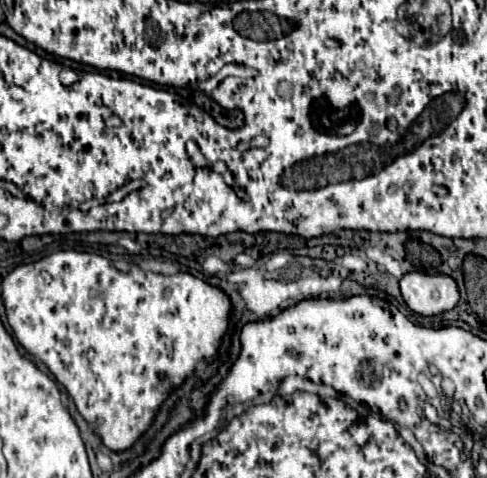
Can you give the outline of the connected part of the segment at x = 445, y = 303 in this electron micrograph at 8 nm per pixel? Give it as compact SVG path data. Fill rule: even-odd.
M409 272L401 278L399 286L407 306L423 316L447 312L459 302L457 282L447 274Z

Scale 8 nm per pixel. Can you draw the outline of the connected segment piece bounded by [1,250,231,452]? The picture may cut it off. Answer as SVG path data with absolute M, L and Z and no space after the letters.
M63 250L63 252L55 252L49 254L45 258L41 258L39 262L33 264L23 264L17 266L5 280L3 280L3 302L7 308L7 320L17 336L17 340L23 344L23 348L33 354L35 358L39 358L43 364L47 364L47 368L51 370L51 374L67 388L69 396L73 398L79 414L89 422L95 424L95 432L101 436L103 444L111 450L127 450L129 446L133 446L133 442L149 428L151 420L155 418L157 408L161 406L161 402L167 398L169 388L165 388L163 382L167 382L169 386L179 386L187 374L191 374L197 366L199 360L213 360L217 354L217 346L227 330L227 322L229 322L229 308L231 302L229 298L215 286L205 284L203 280L179 272L175 276L163 276L163 274L153 274L153 272L145 272L139 268L133 268L131 272L119 272L113 262L109 262L107 258L99 256L99 254L87 254L87 252L75 252L75 250Z

